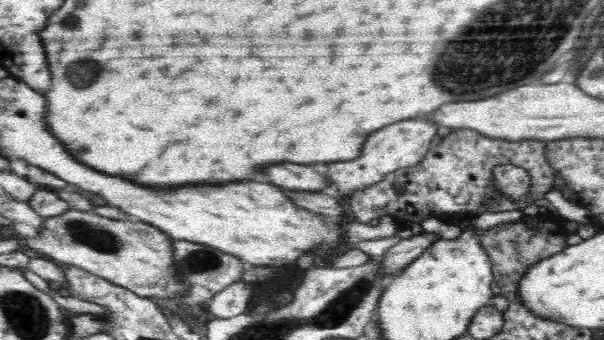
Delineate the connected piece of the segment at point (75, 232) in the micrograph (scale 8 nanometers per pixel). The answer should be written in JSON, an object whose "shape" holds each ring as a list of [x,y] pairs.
{"shape":[[[68,209],[62,215],[46,217],[44,219],[44,229],[38,233],[38,237],[36,238],[21,239],[24,249],[34,249],[36,252],[56,259],[56,261],[78,266],[113,284],[129,289],[132,293],[140,297],[175,299],[178,295],[182,295],[182,293],[188,291],[188,286],[182,282],[182,279],[176,276],[176,260],[174,260],[174,246],[172,246],[173,239],[155,225],[146,223],[145,221],[116,221],[106,219],[94,213],[93,210],[78,211]]]}

